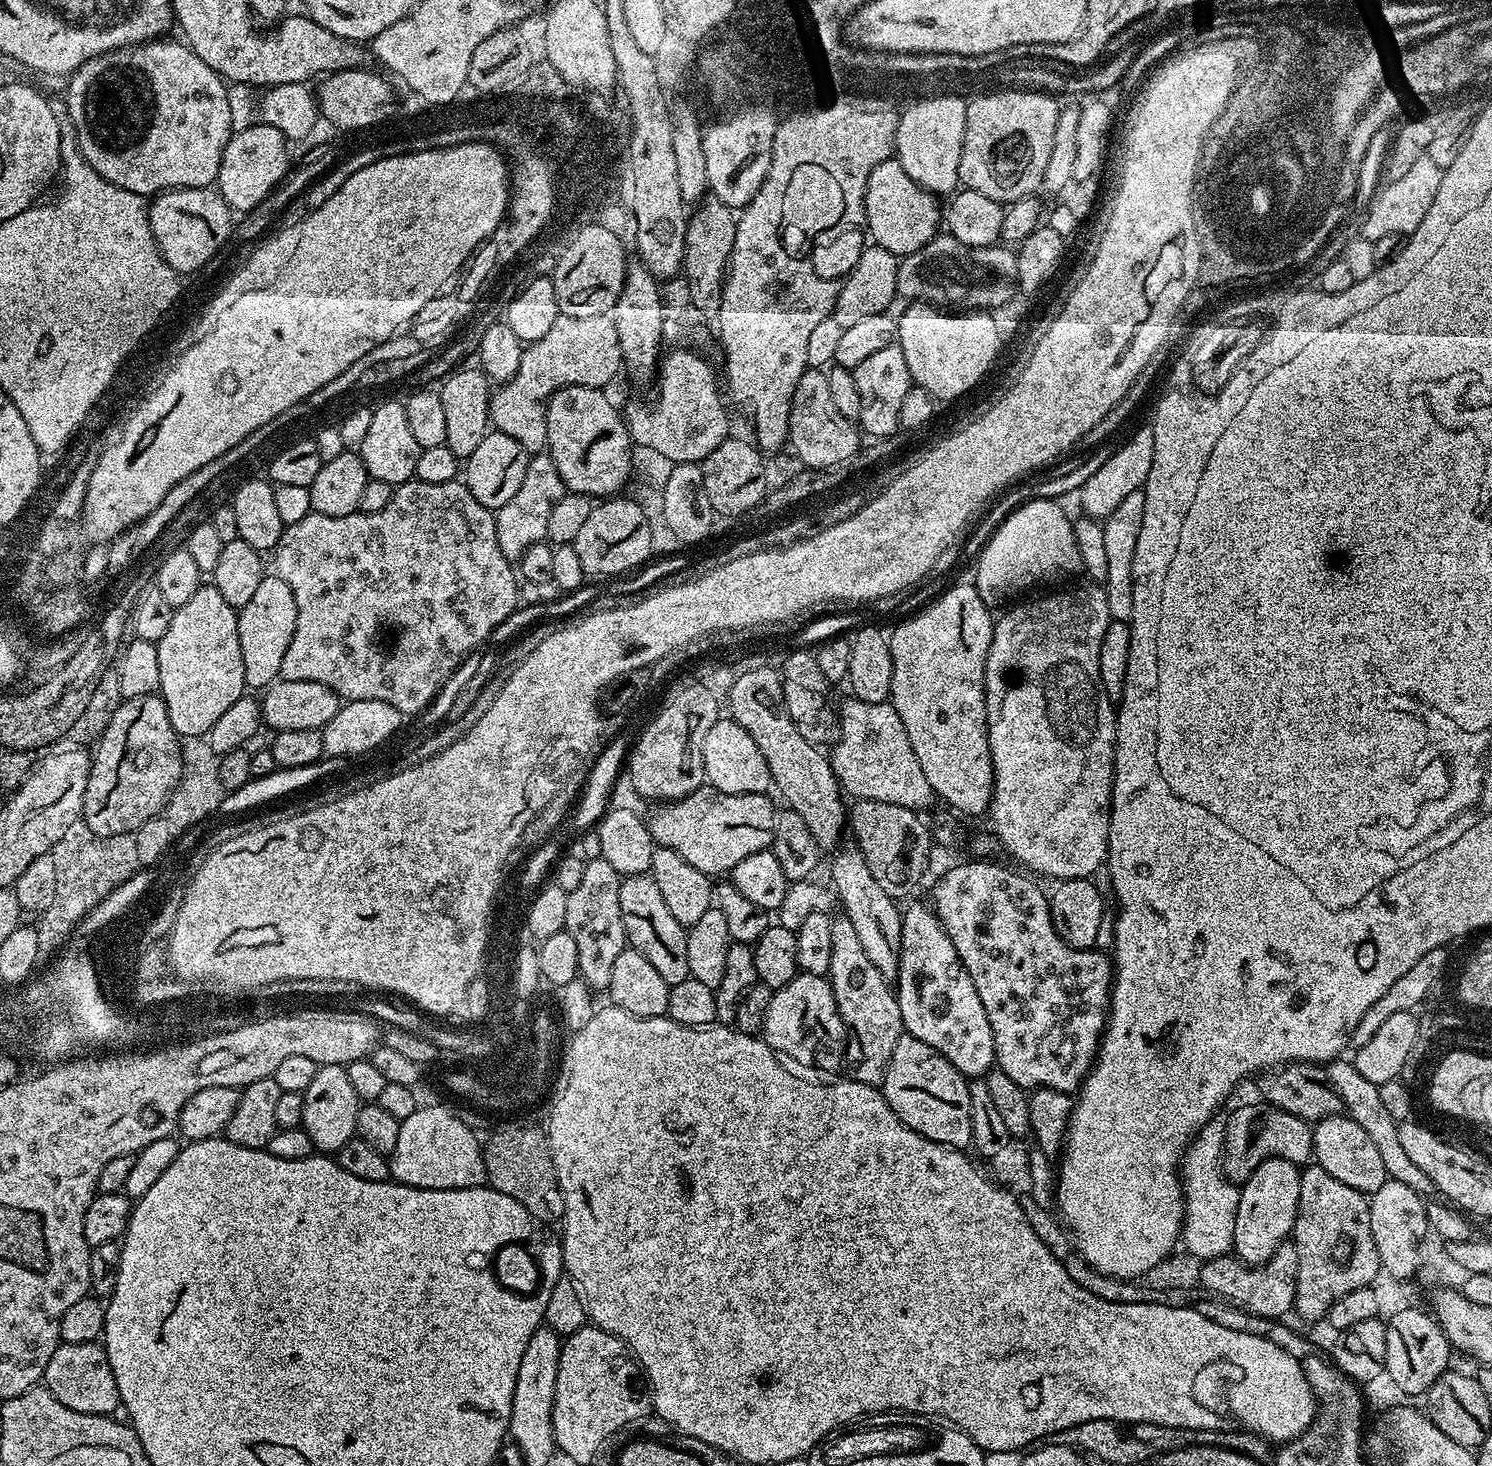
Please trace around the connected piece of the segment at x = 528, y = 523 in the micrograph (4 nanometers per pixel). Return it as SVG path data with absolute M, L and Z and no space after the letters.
M541 450L529 455L526 466L526 478L522 478L522 486L514 493L514 498L506 502L506 506L495 509L498 544L502 546L502 554L510 561L519 561L524 552L547 537L550 518L554 514L556 503L566 496L562 478L558 474L558 466L554 466L554 458L547 451Z

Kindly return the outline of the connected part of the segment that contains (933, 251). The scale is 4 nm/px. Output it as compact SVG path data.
M937 234L922 250L903 257L897 293L908 302L923 302L944 310L996 310L1008 304L1010 256L1000 246L971 248L950 234Z

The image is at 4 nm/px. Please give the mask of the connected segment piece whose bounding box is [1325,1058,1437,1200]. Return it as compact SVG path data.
M1337 1058L1329 1061L1325 1072L1331 1085L1334 1086L1335 1092L1342 1098L1346 1114L1358 1122L1362 1130L1366 1131L1366 1134L1373 1140L1378 1154L1382 1157L1382 1164L1386 1167L1389 1179L1402 1182L1424 1200L1433 1199L1437 1195L1434 1182L1407 1157L1407 1153L1404 1153L1402 1142L1398 1137L1399 1123L1385 1109L1378 1093L1379 1085L1367 1081L1362 1074L1358 1073L1353 1061L1344 1059Z

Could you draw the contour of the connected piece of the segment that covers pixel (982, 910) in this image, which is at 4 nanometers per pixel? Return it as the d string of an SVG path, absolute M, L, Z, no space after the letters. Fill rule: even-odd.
M972 858L969 864L954 865L933 886L931 907L950 936L950 942L954 942L958 958L966 966L974 990L978 990L978 998L982 998L994 1034L995 1067L1025 1090L1049 1088L1075 1093L1100 1050L1100 1038L1108 1022L1114 965L1107 951L1075 948L1062 942L1050 918L1049 893L1043 892L1031 875L992 862L988 858Z

